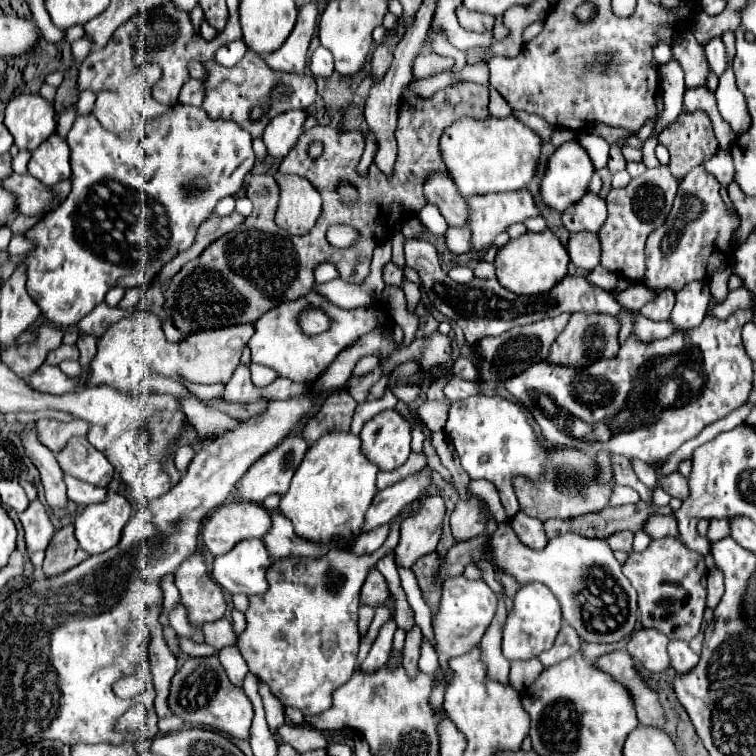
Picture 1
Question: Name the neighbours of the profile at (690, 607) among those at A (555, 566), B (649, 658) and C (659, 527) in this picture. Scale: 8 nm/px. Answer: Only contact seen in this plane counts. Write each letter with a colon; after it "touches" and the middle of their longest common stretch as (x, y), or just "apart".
A: touches (635, 590)
B: touches (657, 630)
C: touches (666, 537)

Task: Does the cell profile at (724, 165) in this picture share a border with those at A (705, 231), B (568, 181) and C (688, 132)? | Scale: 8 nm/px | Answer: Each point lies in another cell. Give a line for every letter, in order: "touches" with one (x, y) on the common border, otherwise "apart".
A: touches (713, 175)
B: apart
C: touches (710, 158)

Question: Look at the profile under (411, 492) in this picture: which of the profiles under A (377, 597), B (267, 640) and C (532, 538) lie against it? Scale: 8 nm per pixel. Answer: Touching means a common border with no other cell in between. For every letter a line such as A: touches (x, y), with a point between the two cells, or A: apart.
A: apart
B: touches (399, 513)
C: apart

